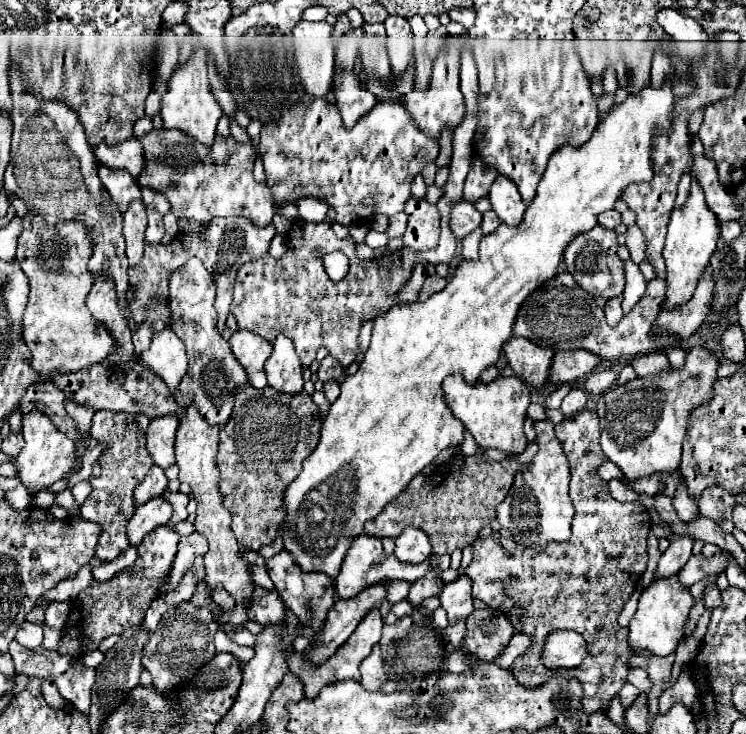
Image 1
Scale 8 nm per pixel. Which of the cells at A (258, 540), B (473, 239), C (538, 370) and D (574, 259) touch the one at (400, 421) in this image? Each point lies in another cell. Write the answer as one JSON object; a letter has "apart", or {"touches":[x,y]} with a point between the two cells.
{"A":{"touches":[300,472]},"B":{"touches":[478,251]},"C":{"touches":[503,344]},"D":{"touches":[576,236]}}

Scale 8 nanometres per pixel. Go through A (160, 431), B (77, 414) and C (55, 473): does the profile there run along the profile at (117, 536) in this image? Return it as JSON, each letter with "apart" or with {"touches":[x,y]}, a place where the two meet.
{"A":{"touches":[145,444]},"B":{"touches":[90,421]},"C":"apart"}

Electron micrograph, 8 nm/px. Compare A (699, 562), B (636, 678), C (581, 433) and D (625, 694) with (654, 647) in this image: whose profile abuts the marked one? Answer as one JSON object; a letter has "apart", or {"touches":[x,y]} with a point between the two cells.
{"A":{"touches":[680,583]},"B":"apart","C":{"touches":[627,640]},"D":"apart"}

